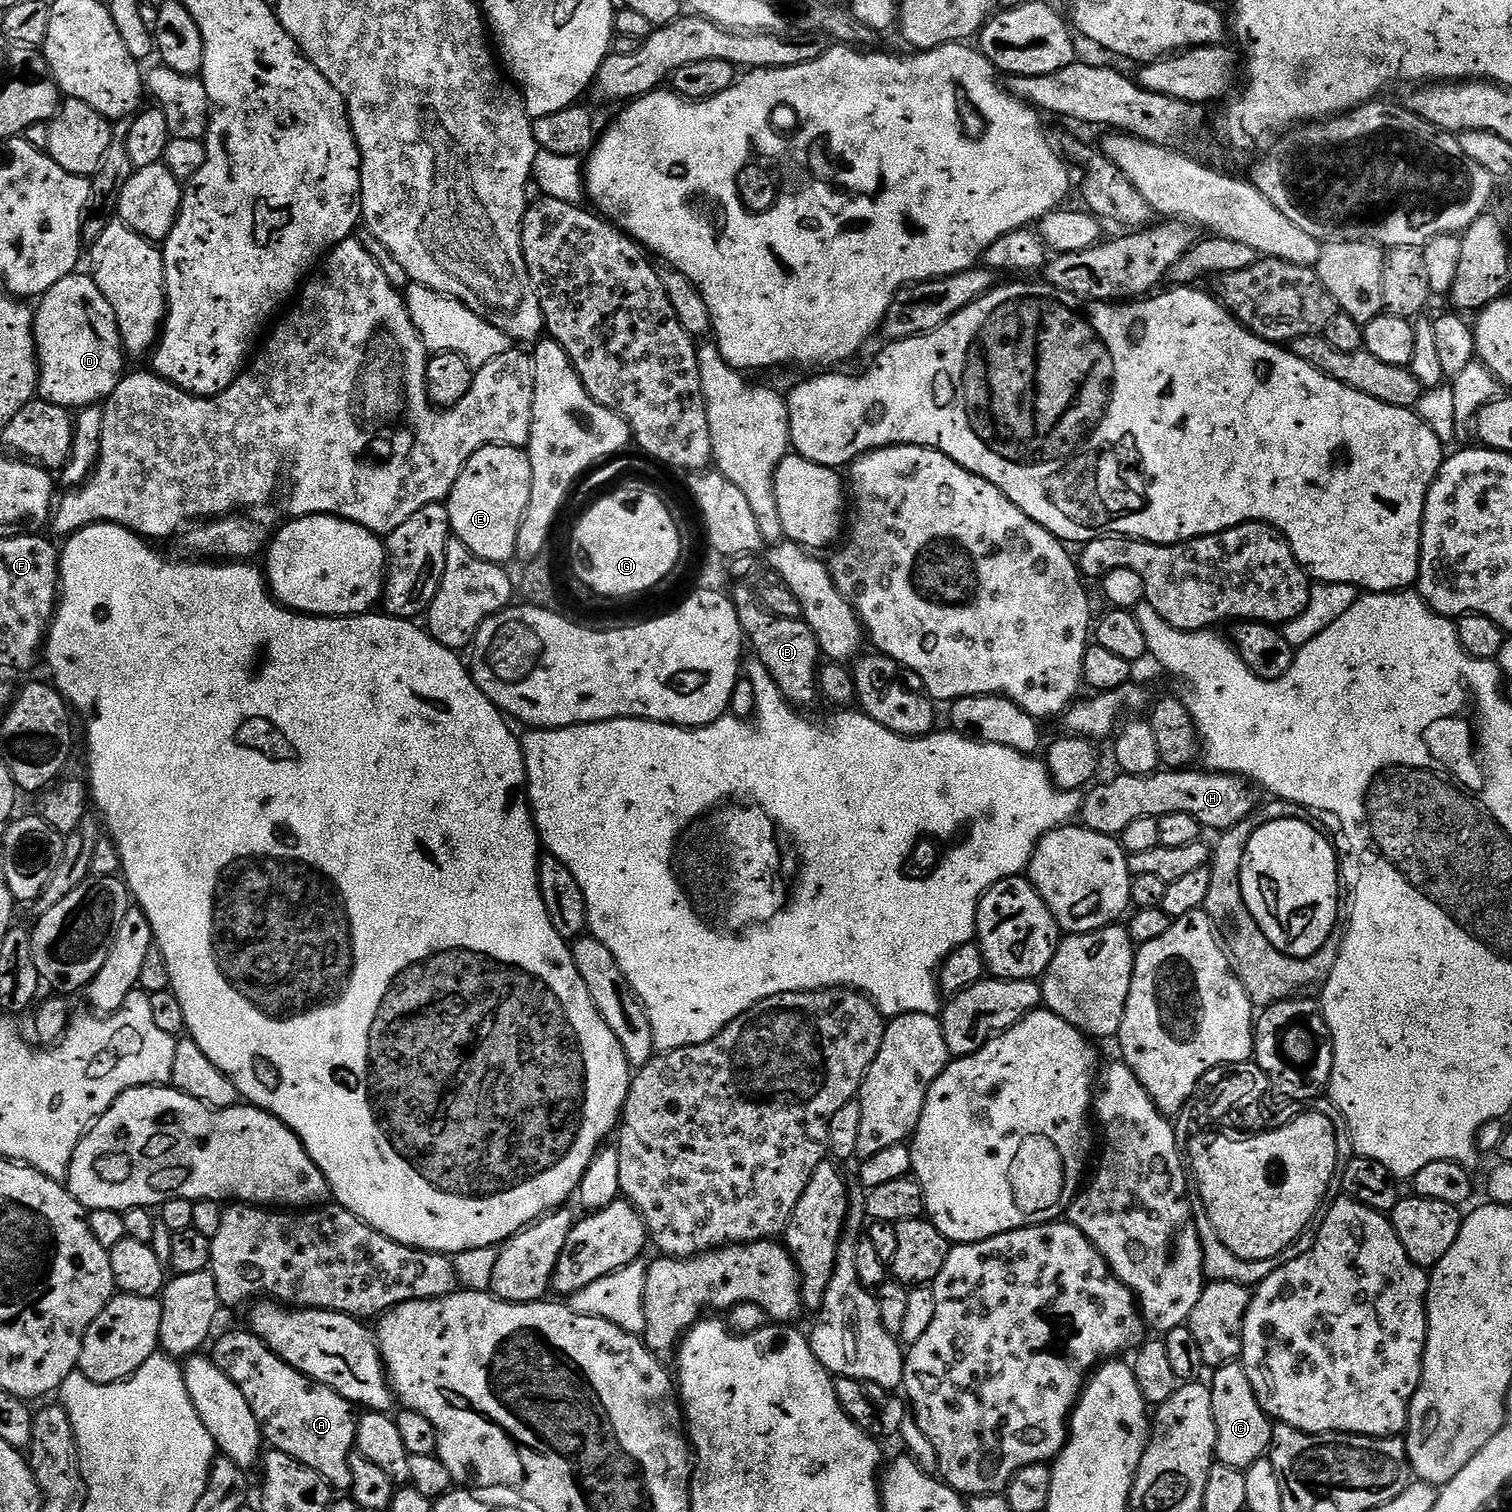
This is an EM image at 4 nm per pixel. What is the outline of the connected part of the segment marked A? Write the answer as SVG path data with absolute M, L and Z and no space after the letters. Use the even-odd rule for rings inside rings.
M251 1330L244 1332L224 1332L215 1337L211 1345L211 1360L242 1390L242 1398L250 1402L250 1410L254 1410L254 1418L258 1418L260 1423L260 1435L265 1441L272 1443L271 1447L275 1451L286 1454L322 1474L322 1478L337 1493L344 1494L352 1487L352 1471L350 1462L356 1447L356 1422L358 1419L357 1409L342 1394L338 1394L330 1386L319 1384L306 1374L294 1370L282 1358L278 1358L269 1350L267 1344L255 1336Z

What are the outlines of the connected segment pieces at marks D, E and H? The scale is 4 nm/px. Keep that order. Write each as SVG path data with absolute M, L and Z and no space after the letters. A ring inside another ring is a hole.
M80 275L54 282L54 286L39 297L37 304L40 305L35 305L32 322L40 365L39 399L69 410L103 405L108 396L114 394L126 361L114 306L106 302L106 294L98 290L91 275Z
M486 446L478 450L466 462L454 490L448 495L452 536L462 541L478 558L508 566L517 559L516 539L530 502L530 462L528 453L522 448L510 446Z
M1158 770L1145 776L1121 773L1110 782L1097 783L1085 793L1081 801L1079 823L1098 834L1119 837L1126 826L1130 826L1130 822L1138 822L1138 818L1160 819L1166 814L1182 813L1198 818L1205 829L1223 830L1233 828L1252 815L1261 803L1261 793L1254 787L1253 781L1243 776L1230 776L1226 772L1211 770L1196 771Z

